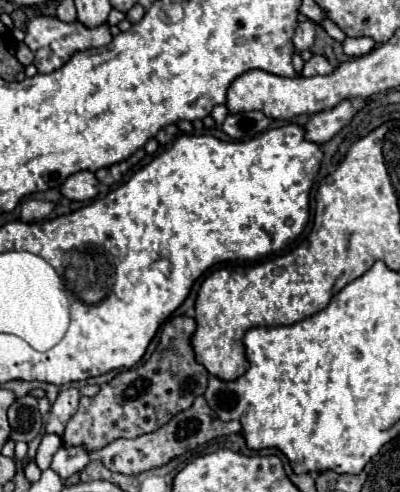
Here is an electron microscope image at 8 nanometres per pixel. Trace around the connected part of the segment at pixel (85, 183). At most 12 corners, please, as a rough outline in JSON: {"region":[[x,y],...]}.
{"region":[[92,171],[70,175],[60,193],[70,201],[98,197],[98,179]]}

